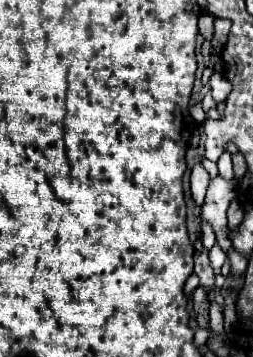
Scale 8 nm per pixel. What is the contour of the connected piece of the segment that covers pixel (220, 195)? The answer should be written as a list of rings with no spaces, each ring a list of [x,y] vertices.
[[[221,176],[213,178],[207,188],[207,198],[201,206],[201,222],[207,222],[217,238],[217,244],[223,252],[231,248],[231,240],[227,236],[227,206],[235,198],[235,180],[223,180]]]

